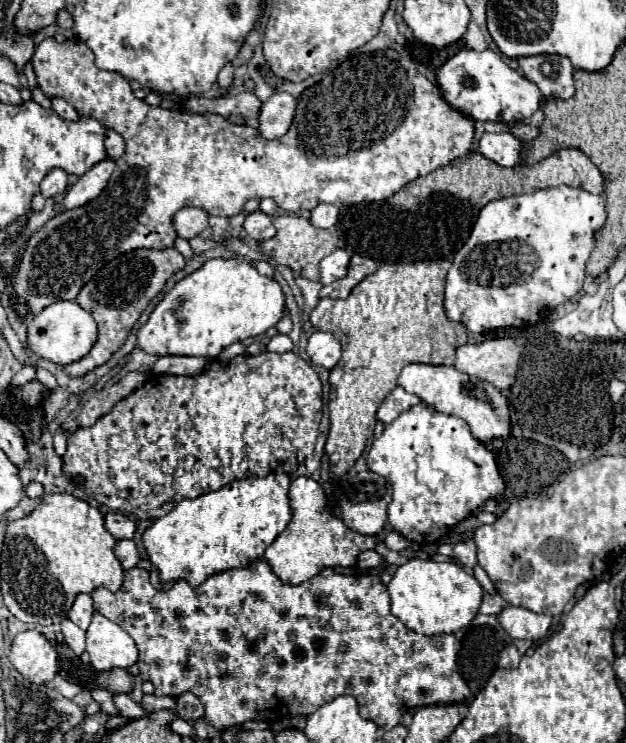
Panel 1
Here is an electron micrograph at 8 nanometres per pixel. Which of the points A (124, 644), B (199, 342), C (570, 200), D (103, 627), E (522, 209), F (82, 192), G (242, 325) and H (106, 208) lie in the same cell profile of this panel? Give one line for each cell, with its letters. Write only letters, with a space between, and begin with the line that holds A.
A D
B G
C E
F
H

